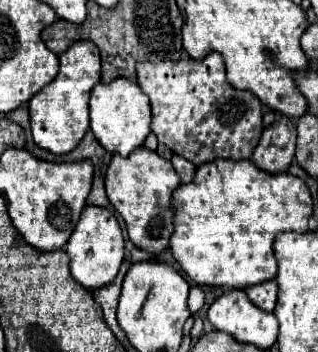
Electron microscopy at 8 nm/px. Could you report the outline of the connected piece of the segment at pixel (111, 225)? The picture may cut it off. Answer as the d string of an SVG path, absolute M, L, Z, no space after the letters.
M87 205L65 245L65 251L71 257L71 275L77 283L81 283L85 289L99 289L101 285L109 285L123 261L123 233L115 215L105 207Z

